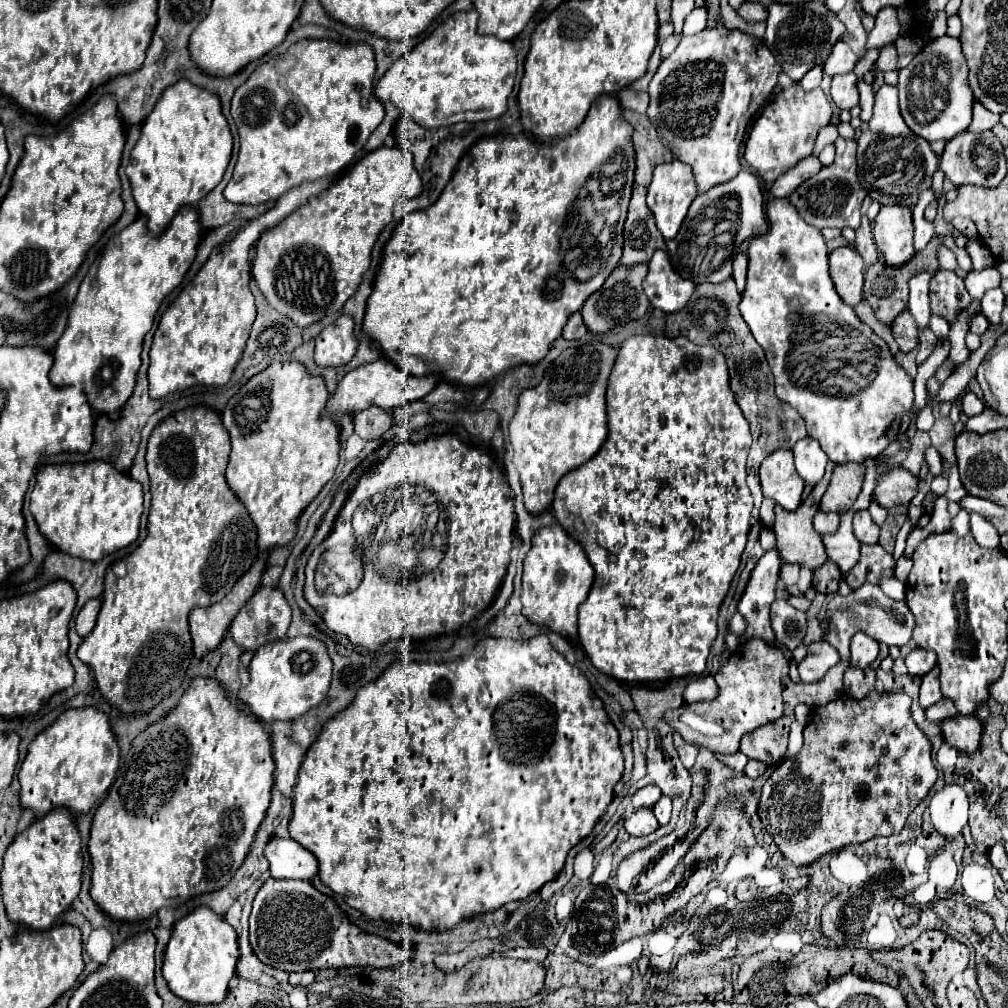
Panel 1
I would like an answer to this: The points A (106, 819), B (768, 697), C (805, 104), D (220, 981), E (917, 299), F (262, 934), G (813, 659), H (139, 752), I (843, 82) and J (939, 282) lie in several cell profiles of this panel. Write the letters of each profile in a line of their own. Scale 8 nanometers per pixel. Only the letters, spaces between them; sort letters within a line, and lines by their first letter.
A H
B
C
D
E
F
G
I
J

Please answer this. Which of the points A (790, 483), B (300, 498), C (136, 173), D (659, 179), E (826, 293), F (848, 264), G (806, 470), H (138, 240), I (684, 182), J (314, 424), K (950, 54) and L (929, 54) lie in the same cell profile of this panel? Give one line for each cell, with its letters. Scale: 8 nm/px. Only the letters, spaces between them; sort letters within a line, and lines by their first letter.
A
B J
C
D I
E
F
G
H
K L

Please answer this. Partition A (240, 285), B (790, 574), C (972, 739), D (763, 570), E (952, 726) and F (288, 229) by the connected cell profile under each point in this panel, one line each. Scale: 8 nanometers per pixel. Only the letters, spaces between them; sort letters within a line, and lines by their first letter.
A
B
C E
D
F

